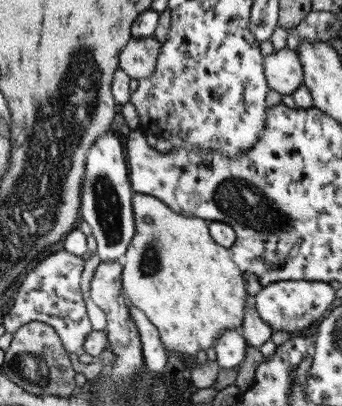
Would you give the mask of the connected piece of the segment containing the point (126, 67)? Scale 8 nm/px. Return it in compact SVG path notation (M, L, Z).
M155 36L132 37L119 54L119 67L134 80L142 81L155 70L161 44Z

